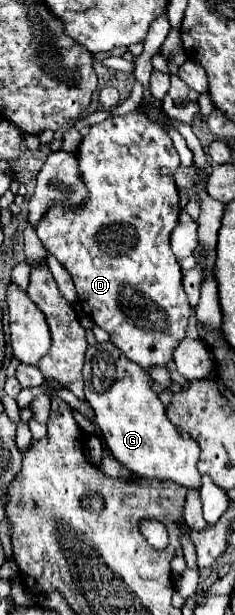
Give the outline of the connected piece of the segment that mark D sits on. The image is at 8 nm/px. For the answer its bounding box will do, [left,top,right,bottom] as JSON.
[37,110,191,370]

